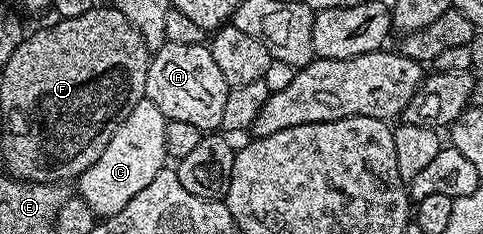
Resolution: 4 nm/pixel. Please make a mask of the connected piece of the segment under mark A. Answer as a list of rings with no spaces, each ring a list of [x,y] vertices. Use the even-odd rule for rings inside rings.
[[[166,42],[150,57],[145,96],[152,100],[155,108],[159,108],[159,112],[163,112],[165,119],[170,122],[183,120],[183,124],[195,124],[195,128],[203,132],[220,131],[223,107],[227,105],[230,89],[208,45]]]

